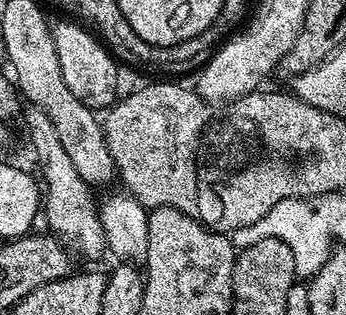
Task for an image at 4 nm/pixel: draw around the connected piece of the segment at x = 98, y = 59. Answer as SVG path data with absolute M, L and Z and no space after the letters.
M75 21L66 22L56 22L53 27L57 61L61 61L61 74L65 76L65 85L69 85L73 97L80 99L86 107L96 113L102 112L110 108L120 94L119 71L111 60L112 52L86 26Z

